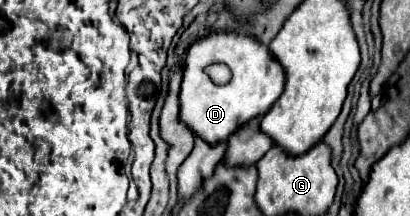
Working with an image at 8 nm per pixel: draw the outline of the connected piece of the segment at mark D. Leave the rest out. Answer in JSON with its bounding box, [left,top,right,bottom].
[181,31,285,143]

